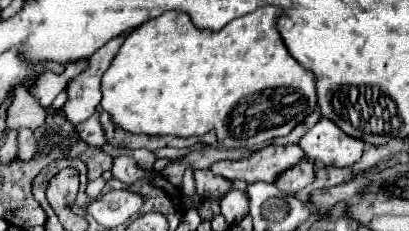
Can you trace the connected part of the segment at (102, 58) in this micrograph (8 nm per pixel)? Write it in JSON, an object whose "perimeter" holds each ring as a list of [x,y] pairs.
{"perimeter":[[[125,36],[115,38],[113,42],[107,42],[101,50],[97,50],[93,58],[89,58],[87,68],[69,82],[63,114],[71,124],[85,122],[95,114],[101,102],[101,76],[109,68],[109,62],[117,54],[123,38]]]}

